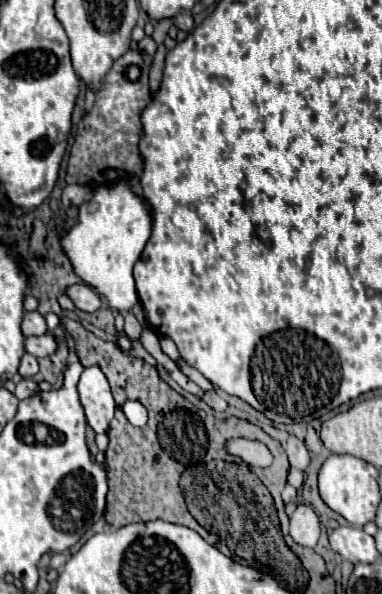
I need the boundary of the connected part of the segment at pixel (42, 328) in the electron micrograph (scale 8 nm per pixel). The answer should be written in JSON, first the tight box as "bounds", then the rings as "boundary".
{"bounds":[21,312,47,336],"boundary":[[[25,312],[23,322],[21,322],[21,332],[23,336],[41,336],[47,332],[45,318],[39,312]]]}

